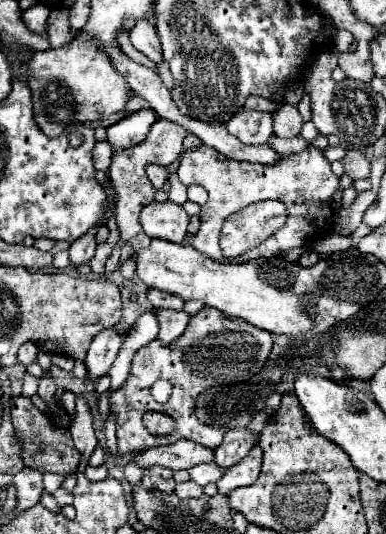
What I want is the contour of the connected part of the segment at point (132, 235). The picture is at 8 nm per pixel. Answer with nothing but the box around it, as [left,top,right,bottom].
[109,117,189,249]

